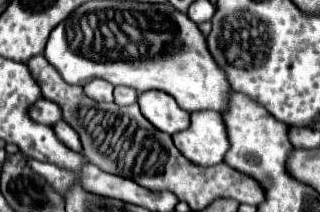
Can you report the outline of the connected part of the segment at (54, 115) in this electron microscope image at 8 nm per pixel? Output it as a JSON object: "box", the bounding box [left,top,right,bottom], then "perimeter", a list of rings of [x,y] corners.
{"box":[28,98,62,126],"perimeter":[[[40,98],[34,102],[34,106],[30,106],[28,110],[30,118],[38,124],[46,124],[46,126],[54,126],[60,118],[62,118],[62,110],[58,108],[58,104],[46,100],[46,98]]]}

